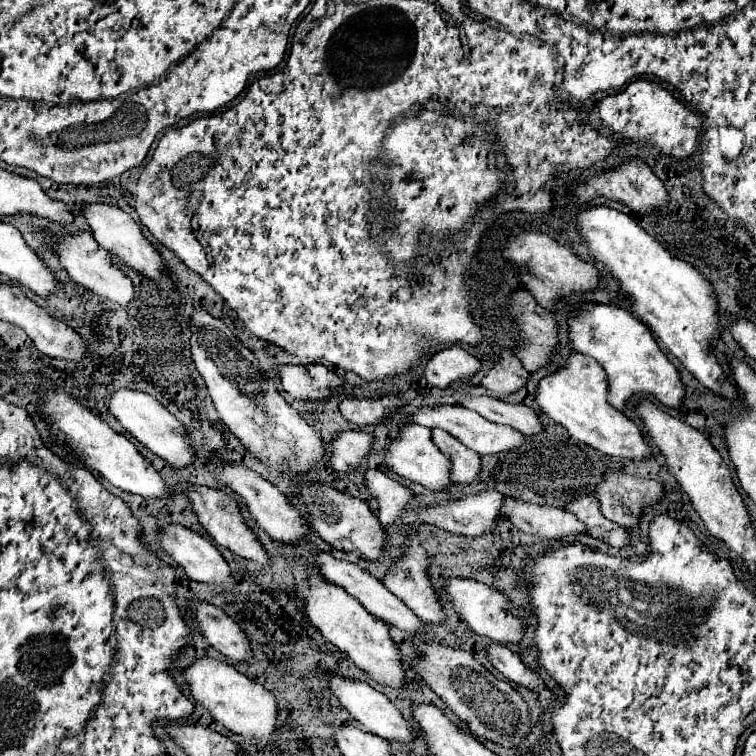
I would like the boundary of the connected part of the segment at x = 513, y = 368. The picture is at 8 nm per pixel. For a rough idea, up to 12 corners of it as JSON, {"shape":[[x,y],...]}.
{"shape":[[514,355],[500,361],[482,379],[488,391],[510,395],[526,387],[530,373]]}

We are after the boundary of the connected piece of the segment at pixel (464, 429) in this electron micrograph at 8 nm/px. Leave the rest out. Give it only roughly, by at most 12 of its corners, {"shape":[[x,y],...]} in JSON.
{"shape":[[460,405],[412,419],[440,427],[478,455],[520,449],[524,435]]}

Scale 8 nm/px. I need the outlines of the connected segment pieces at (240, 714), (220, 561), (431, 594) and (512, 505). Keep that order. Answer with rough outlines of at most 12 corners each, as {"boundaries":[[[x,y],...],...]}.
{"boundaries":[[[198,659],[190,695],[242,737],[276,731],[274,695],[226,661]],[[182,525],[160,545],[192,581],[232,577],[216,545]],[[414,533],[410,553],[382,583],[426,623],[444,623],[428,577],[428,555]],[[506,497],[502,515],[520,531],[560,541],[586,533],[566,509]]]}

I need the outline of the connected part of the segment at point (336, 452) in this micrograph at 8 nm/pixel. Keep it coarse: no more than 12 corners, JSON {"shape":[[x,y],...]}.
{"shape":[[344,431],[332,443],[334,471],[358,471],[372,449],[366,431]]}

